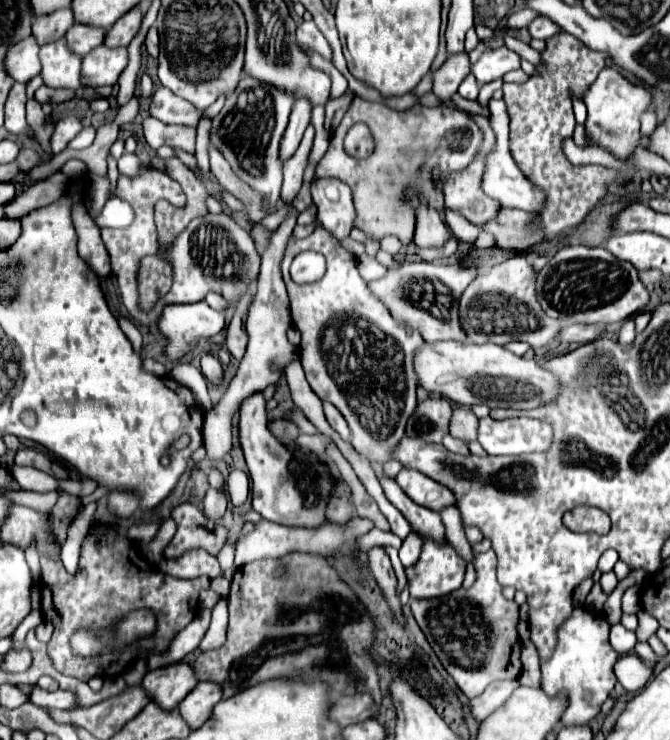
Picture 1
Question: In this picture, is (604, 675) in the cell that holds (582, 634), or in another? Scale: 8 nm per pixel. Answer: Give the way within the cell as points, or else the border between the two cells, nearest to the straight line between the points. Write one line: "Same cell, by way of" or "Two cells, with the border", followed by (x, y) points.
Same cell, by way of (587, 657)

